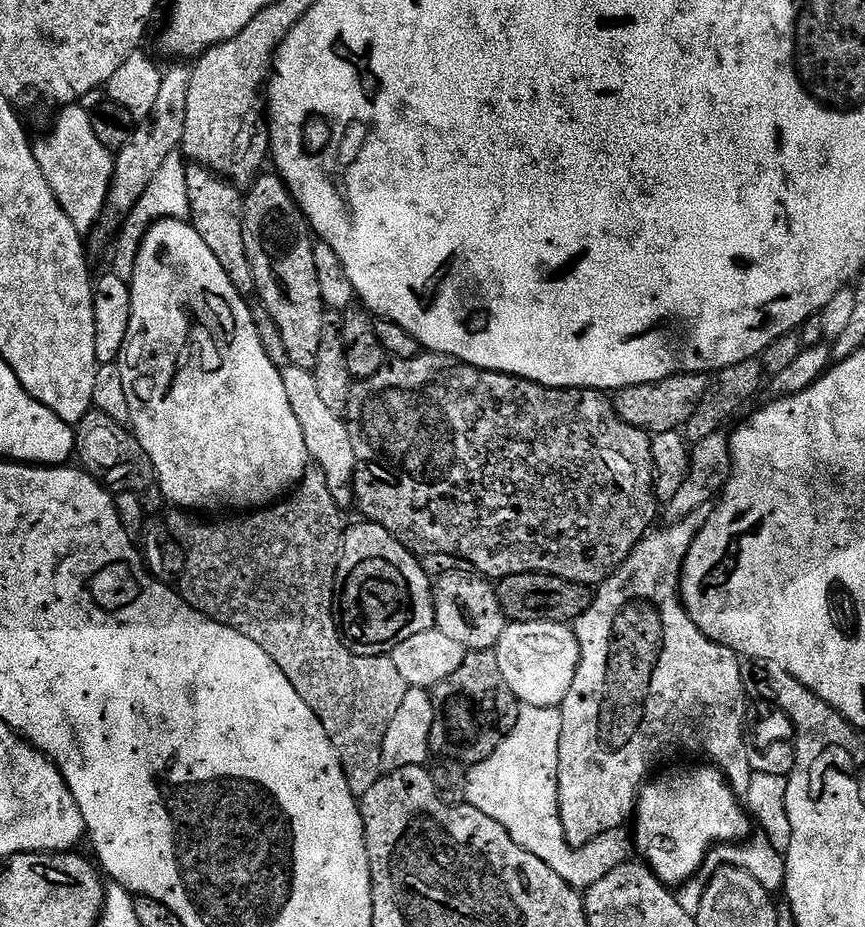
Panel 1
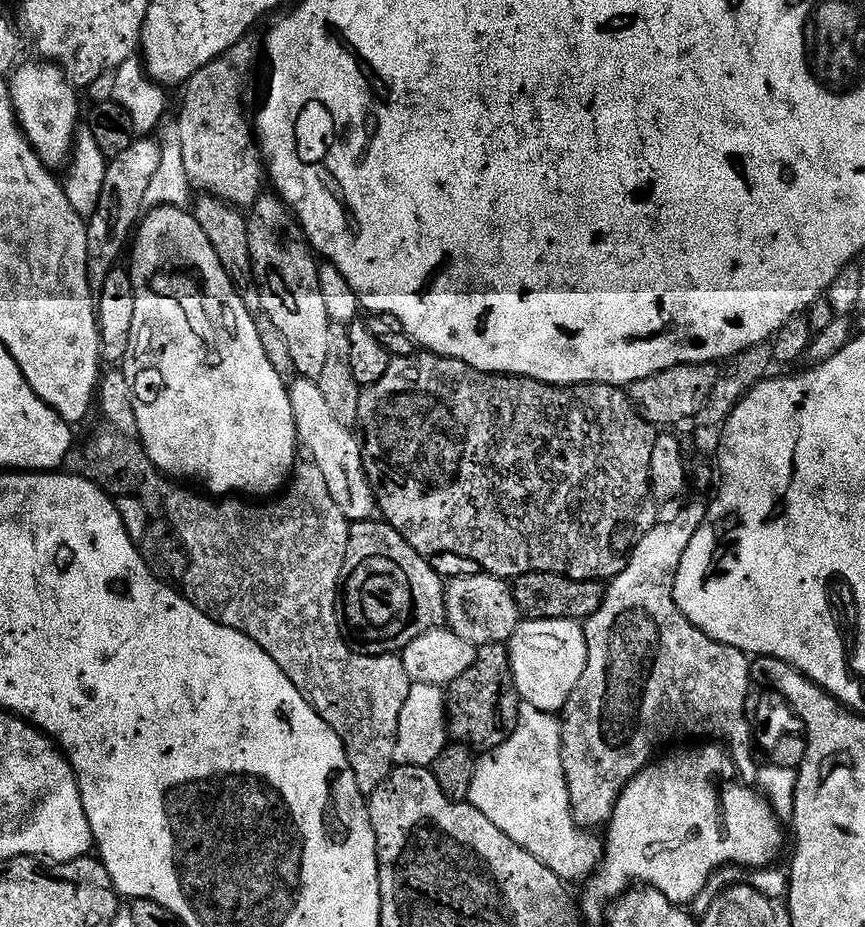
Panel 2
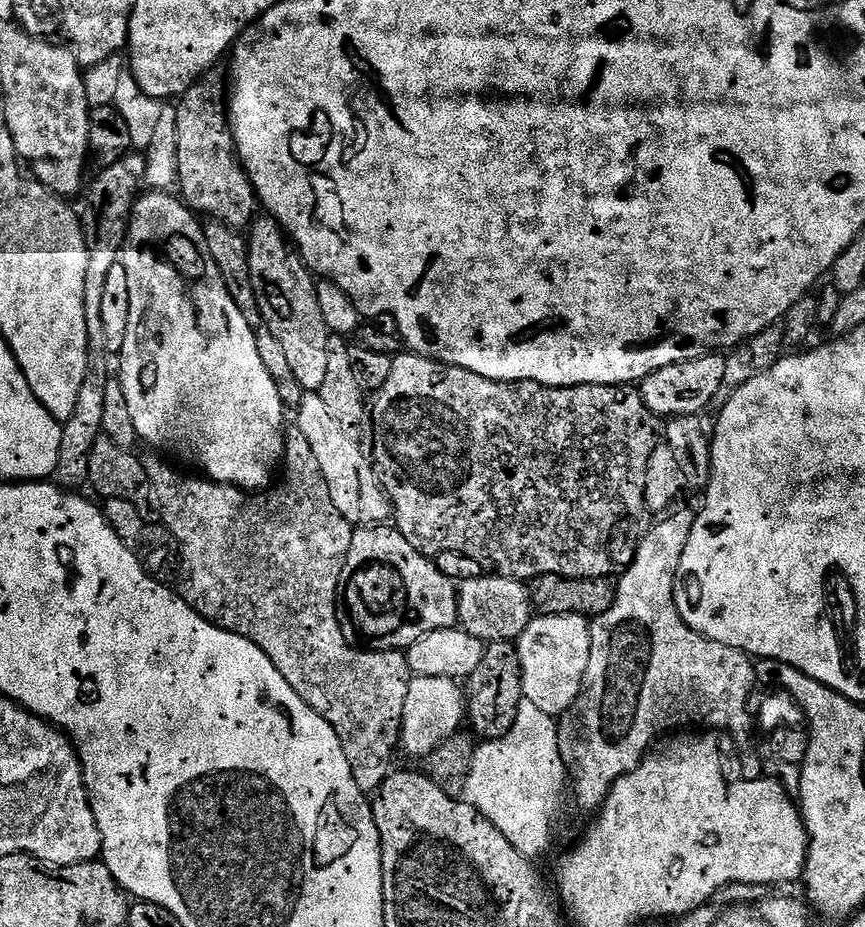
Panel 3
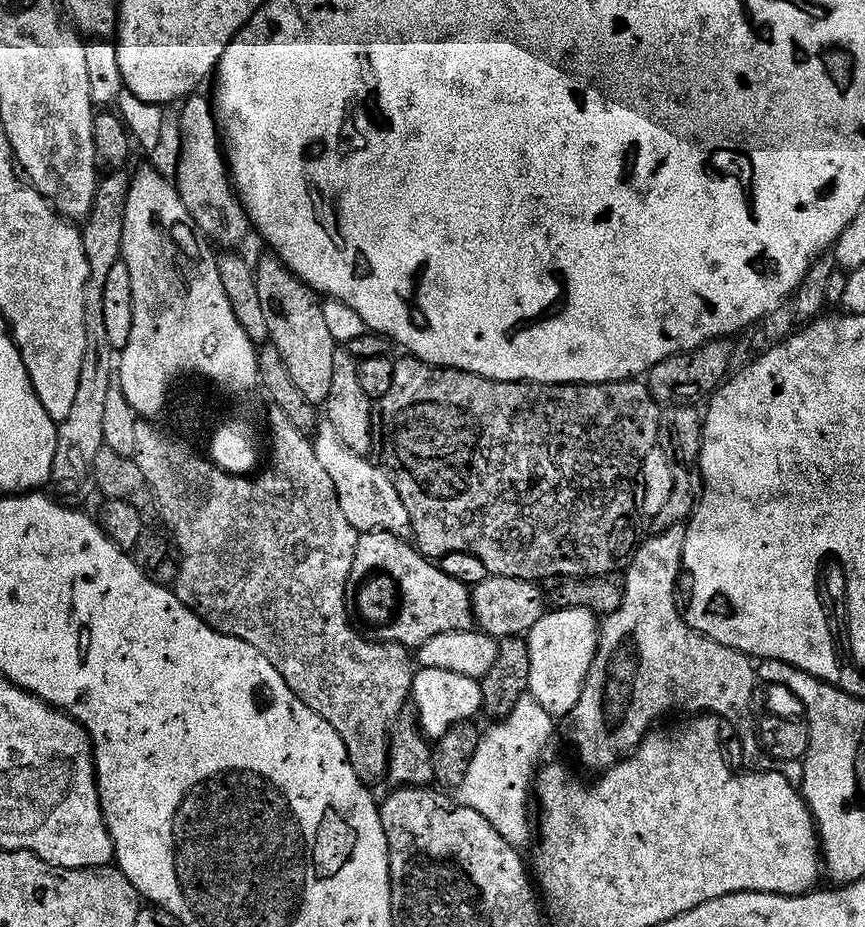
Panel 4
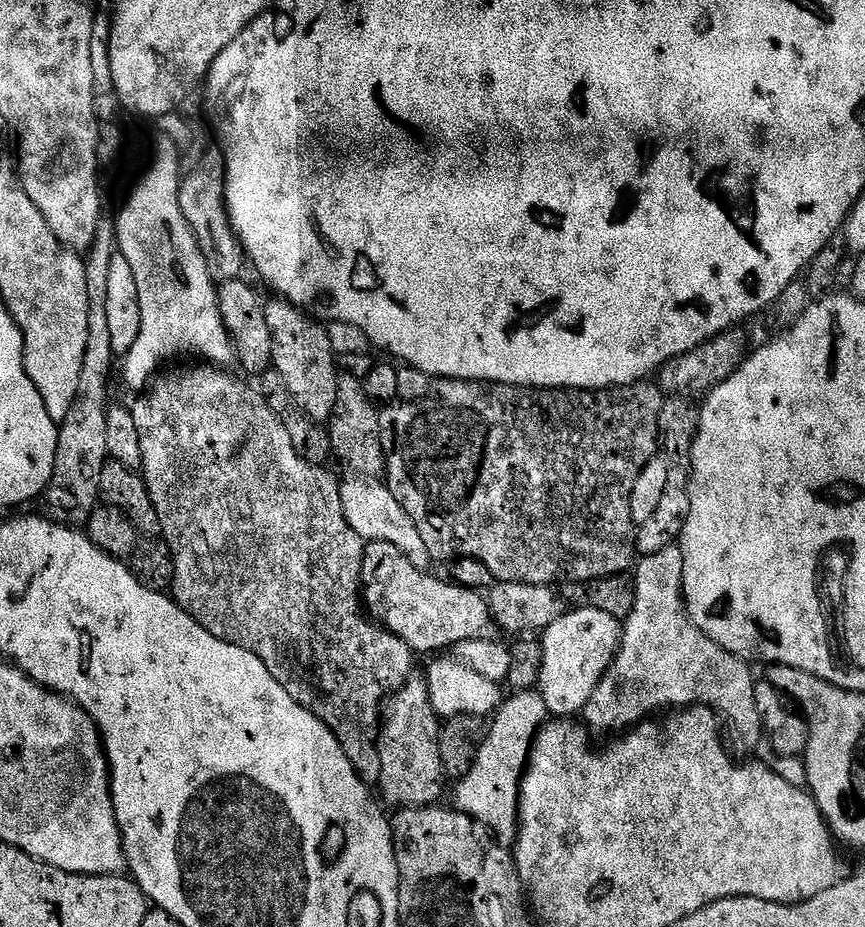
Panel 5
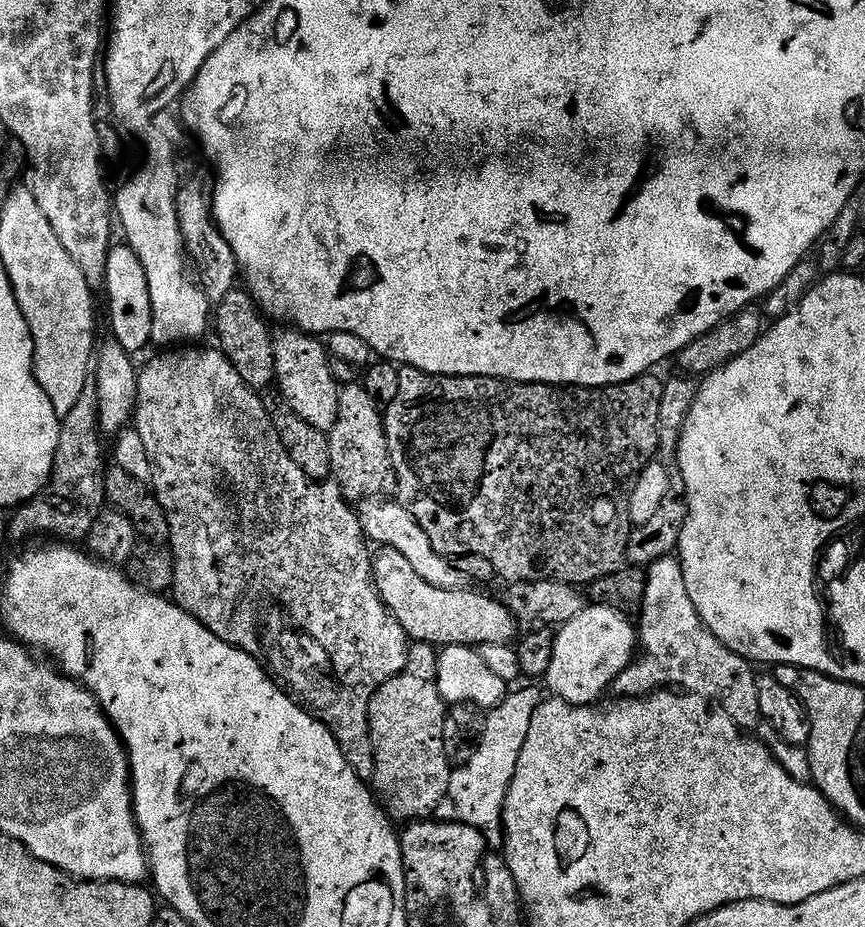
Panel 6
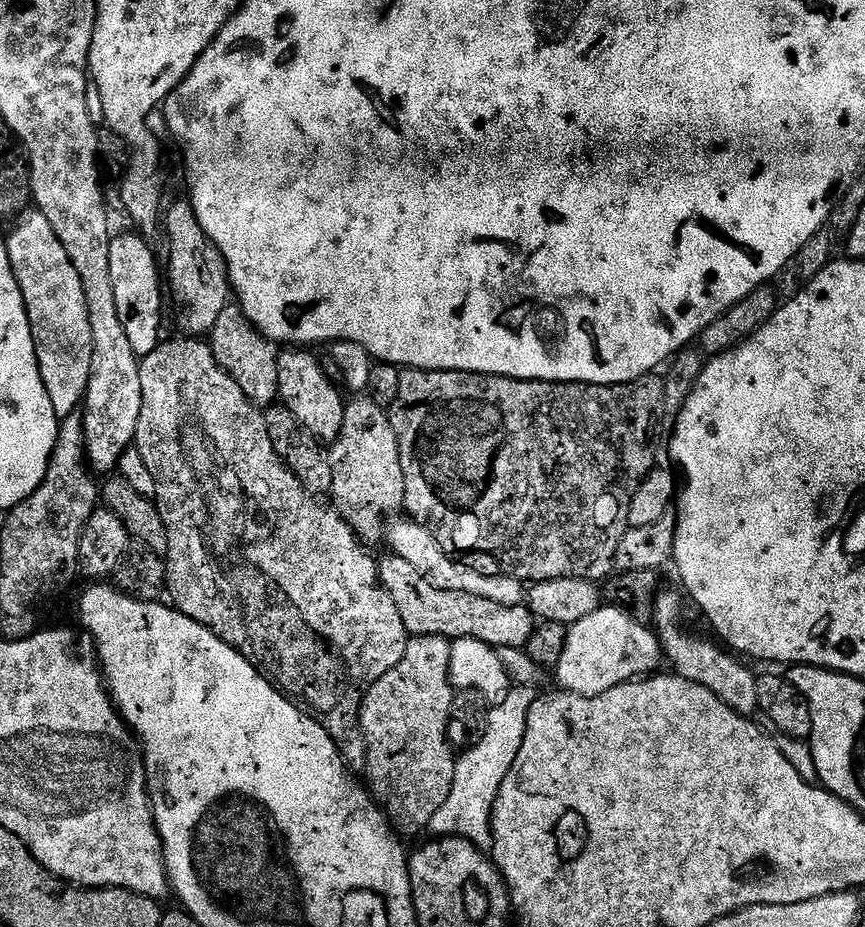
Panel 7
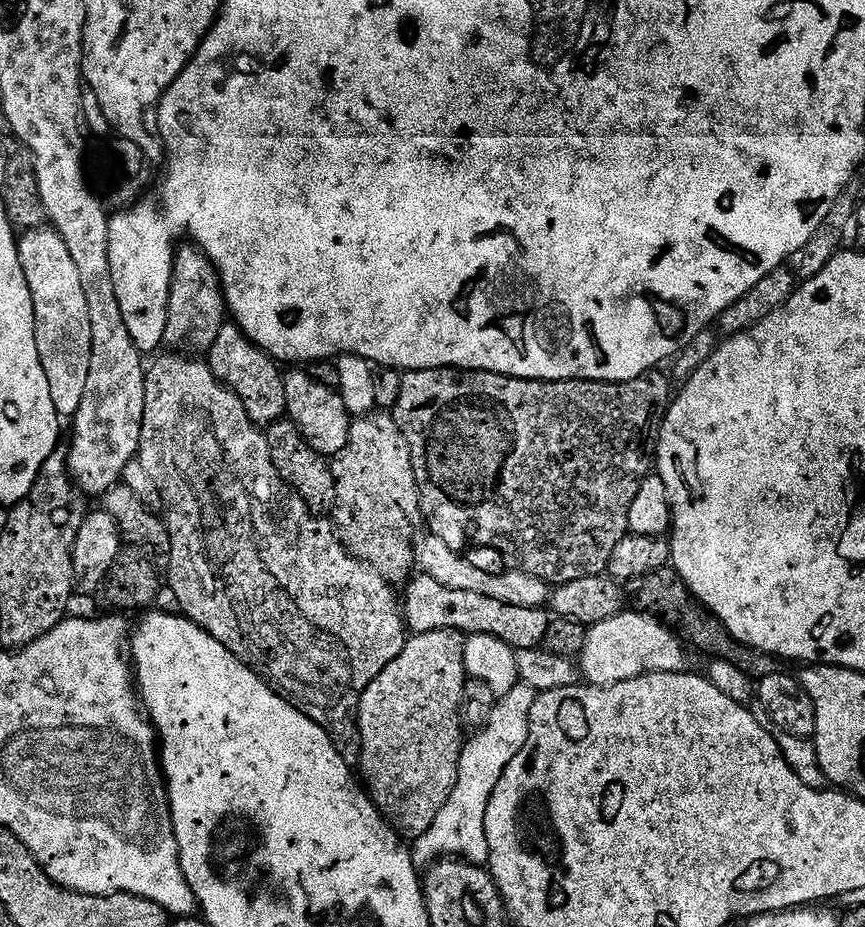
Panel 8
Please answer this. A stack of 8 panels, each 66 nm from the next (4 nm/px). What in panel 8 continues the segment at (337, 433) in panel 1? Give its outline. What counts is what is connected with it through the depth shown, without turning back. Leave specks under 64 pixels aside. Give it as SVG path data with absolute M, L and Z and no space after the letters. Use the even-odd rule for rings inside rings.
M424 534L424 537L416 538L413 552L421 573L434 578L447 589L470 590L470 594L486 594L486 598L498 598L498 602L506 602L510 606L544 608L549 603L550 588L544 581L519 570L506 570L502 574L482 574L482 570L470 566L465 555L447 546L446 542L437 536Z

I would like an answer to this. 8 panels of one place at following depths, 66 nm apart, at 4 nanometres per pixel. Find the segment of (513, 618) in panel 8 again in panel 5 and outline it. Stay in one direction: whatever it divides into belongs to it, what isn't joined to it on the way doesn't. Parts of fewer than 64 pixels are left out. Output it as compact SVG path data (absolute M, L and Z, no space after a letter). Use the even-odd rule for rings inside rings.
M390 542L369 543L364 549L364 565L360 575L363 607L370 613L373 621L382 621L383 627L398 638L402 638L402 642L406 642L406 646L416 654L420 652L440 654L445 651L443 648L450 650L462 642L497 639L496 620L488 609L487 599L477 589L463 588L460 584L452 583L451 579L439 580L431 574L431 571L420 571L415 568L410 558Z

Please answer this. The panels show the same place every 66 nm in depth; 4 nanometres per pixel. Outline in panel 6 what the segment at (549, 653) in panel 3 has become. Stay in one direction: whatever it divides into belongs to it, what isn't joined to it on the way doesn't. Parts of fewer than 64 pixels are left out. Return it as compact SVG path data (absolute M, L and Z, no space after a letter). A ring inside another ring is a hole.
M605 604L585 606L578 618L559 625L555 633L554 658L550 658L550 670L546 683L553 697L571 704L595 705L596 700L631 666L638 655L638 628L625 613L610 610Z

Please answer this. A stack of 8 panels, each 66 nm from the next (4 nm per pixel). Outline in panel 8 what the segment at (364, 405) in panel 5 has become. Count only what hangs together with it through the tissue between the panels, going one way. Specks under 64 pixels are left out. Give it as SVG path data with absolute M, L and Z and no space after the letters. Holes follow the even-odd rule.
M373 410L367 416L355 417L350 426L350 438L346 446L340 455L331 461L331 465L336 483L336 502L332 506L330 516L341 544L347 548L350 555L370 565L389 584L403 585L413 575L416 564L414 544L410 538L408 541L407 532L411 530L412 519L417 519L420 510L420 488L416 485L412 451L402 430L396 425L395 415L384 410Z

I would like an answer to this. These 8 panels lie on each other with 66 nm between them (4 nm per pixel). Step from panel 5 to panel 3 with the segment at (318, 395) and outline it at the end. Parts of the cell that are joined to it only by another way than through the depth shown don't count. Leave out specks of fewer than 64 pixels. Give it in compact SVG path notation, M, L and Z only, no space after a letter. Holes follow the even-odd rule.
M264 214L253 220L246 239L252 289L258 298L261 321L270 334L282 342L282 351L290 361L290 371L294 378L298 378L305 393L319 393L320 387L326 382L326 369L334 359L334 352L328 349L330 333L322 318L322 306L318 306L314 273L275 218Z

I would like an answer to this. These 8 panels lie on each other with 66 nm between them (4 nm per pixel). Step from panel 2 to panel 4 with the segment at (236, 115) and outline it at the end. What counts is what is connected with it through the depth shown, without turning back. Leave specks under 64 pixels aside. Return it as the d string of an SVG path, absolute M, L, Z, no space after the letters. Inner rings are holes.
M185 99L182 104L184 113L178 116L184 141L174 186L180 191L182 202L186 210L190 210L190 218L194 218L200 233L217 249L236 250L247 238L248 232L250 233L248 212L244 209L230 175L230 164L222 147L222 132L218 127L217 113L209 101L207 104L204 100L196 99Z

